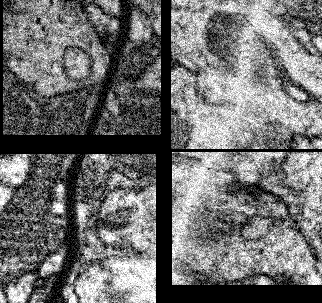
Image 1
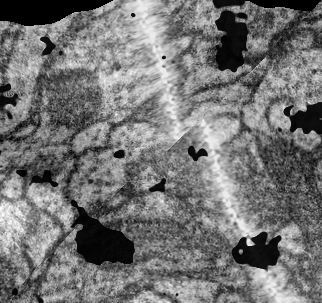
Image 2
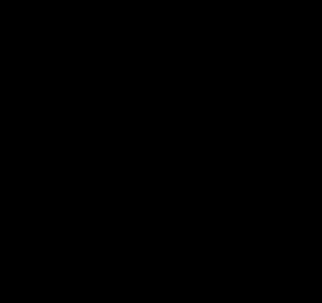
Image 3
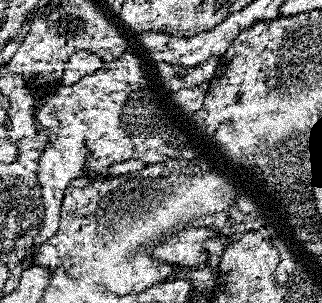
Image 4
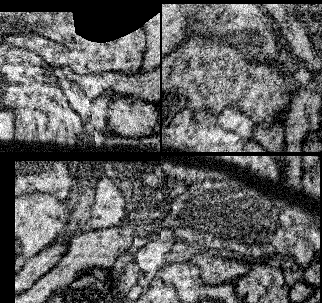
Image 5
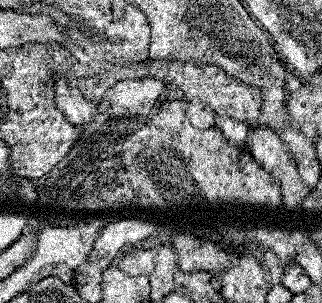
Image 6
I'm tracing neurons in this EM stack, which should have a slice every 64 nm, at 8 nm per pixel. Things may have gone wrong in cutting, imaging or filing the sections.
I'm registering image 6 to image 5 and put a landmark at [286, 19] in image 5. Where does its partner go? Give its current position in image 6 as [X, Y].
[282, 36]

